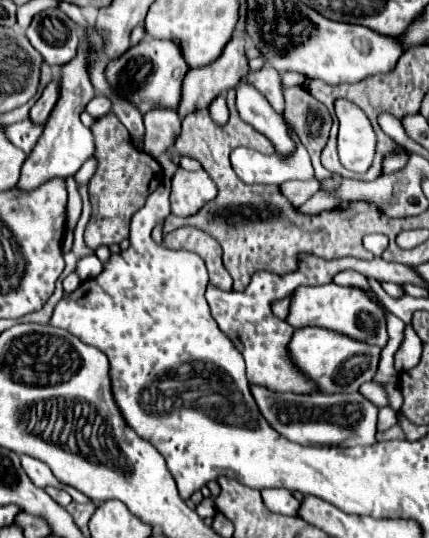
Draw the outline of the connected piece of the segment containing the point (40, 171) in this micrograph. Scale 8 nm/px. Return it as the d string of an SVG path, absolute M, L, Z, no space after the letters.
M81 34L81 44L77 50L77 56L67 62L65 66L59 68L59 78L61 78L61 98L57 100L57 106L53 108L53 114L49 116L41 140L37 140L37 146L29 152L25 166L21 168L21 178L17 182L17 188L21 192L25 190L35 190L41 186L41 182L49 182L49 178L67 178L73 176L81 164L91 158L93 154L93 136L91 130L85 128L79 120L79 114L85 110L85 104L95 96L93 84L89 82L89 54L93 50L103 52L103 38L97 36L95 42L89 42L85 34Z

